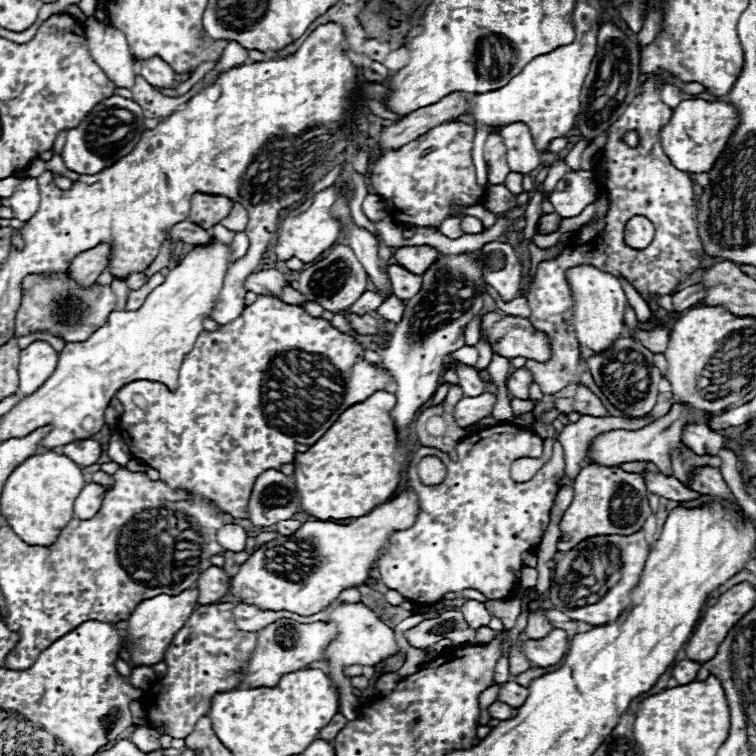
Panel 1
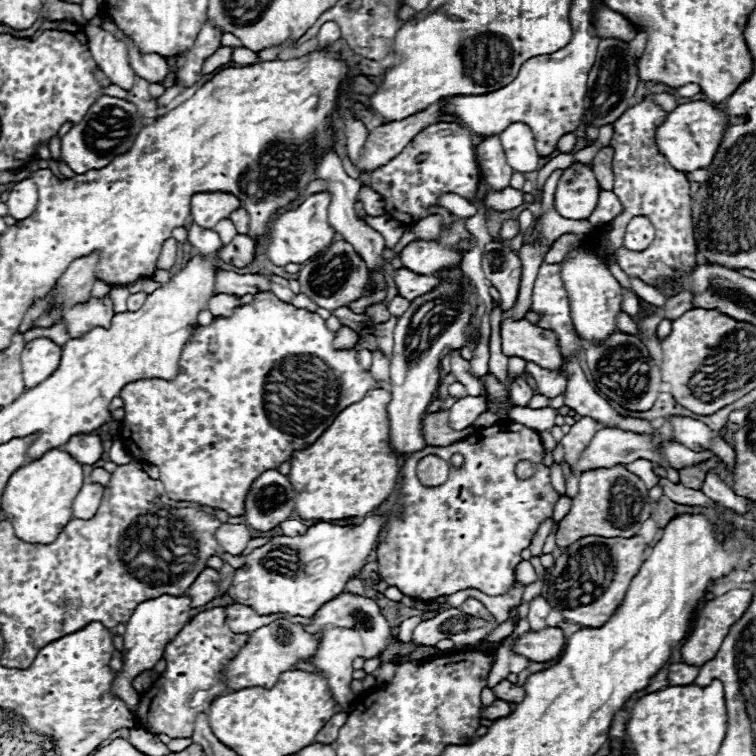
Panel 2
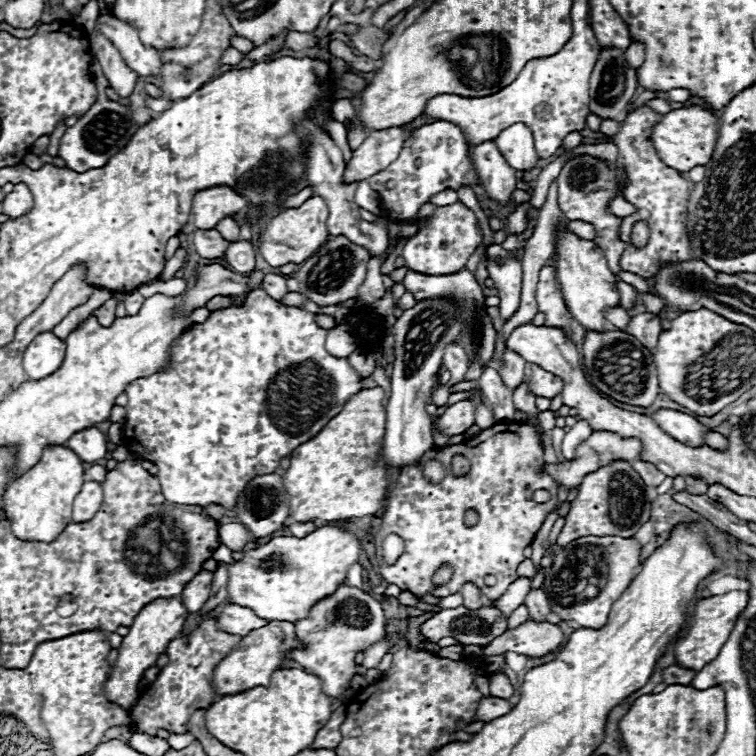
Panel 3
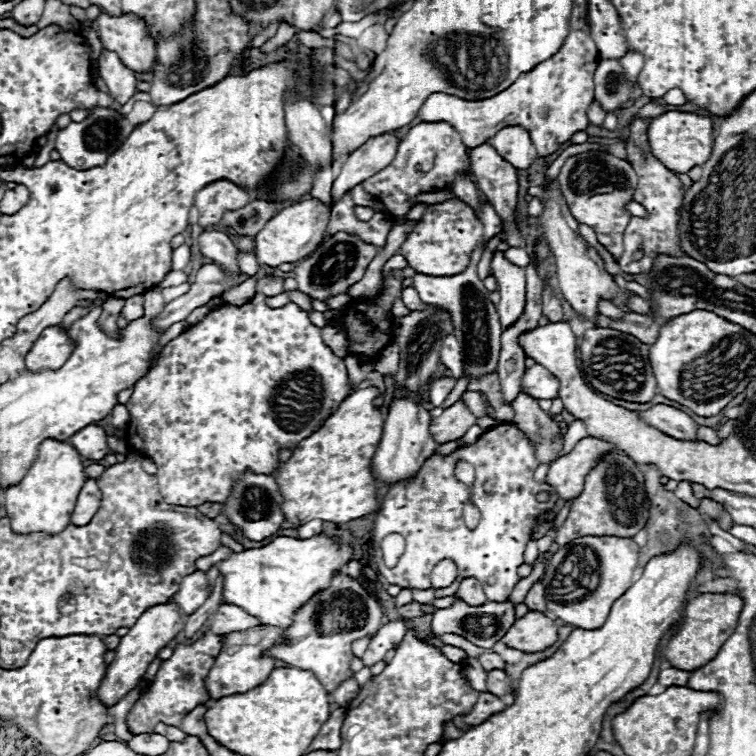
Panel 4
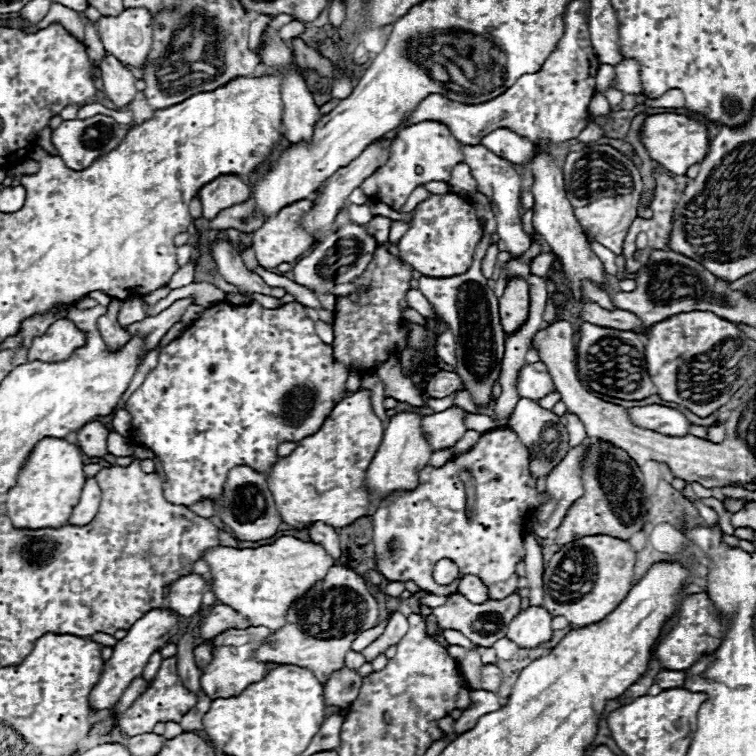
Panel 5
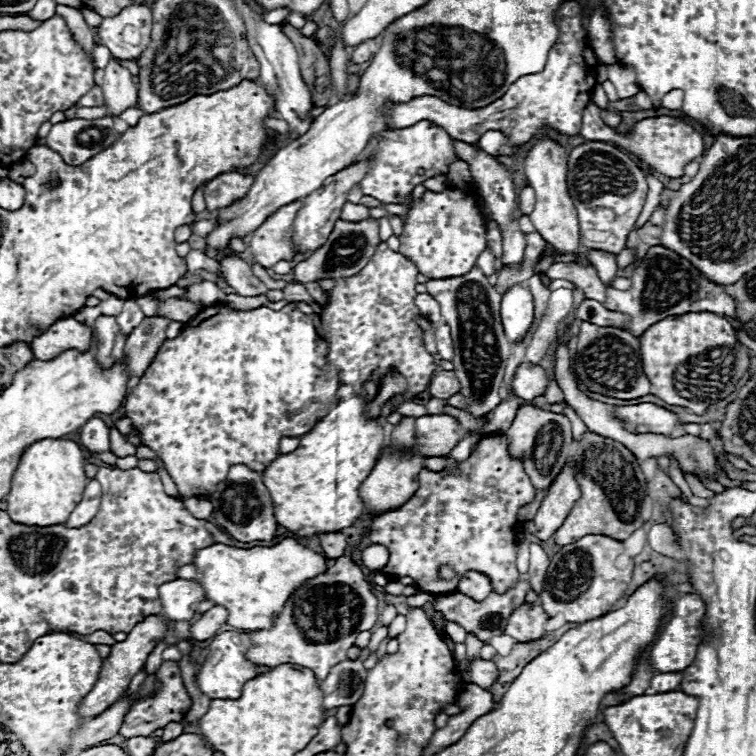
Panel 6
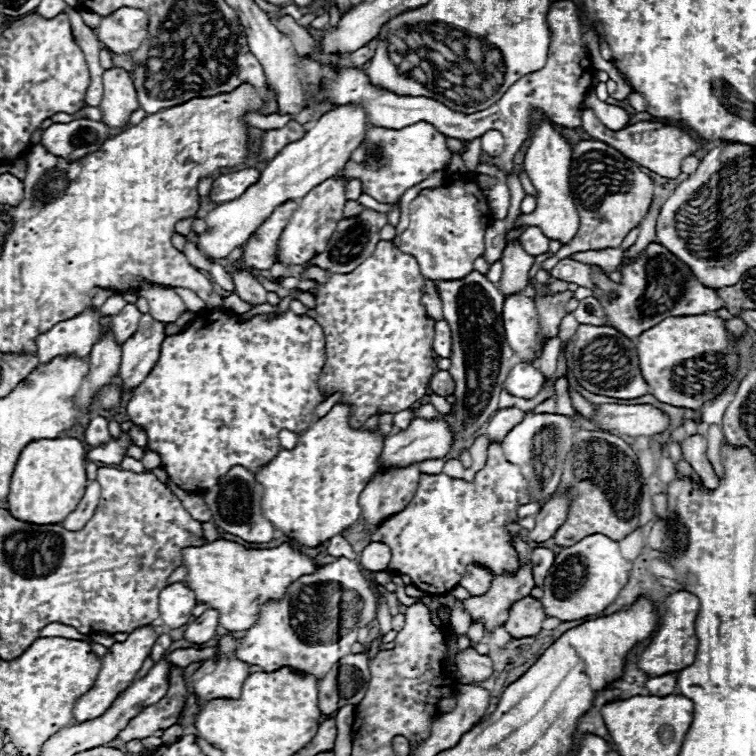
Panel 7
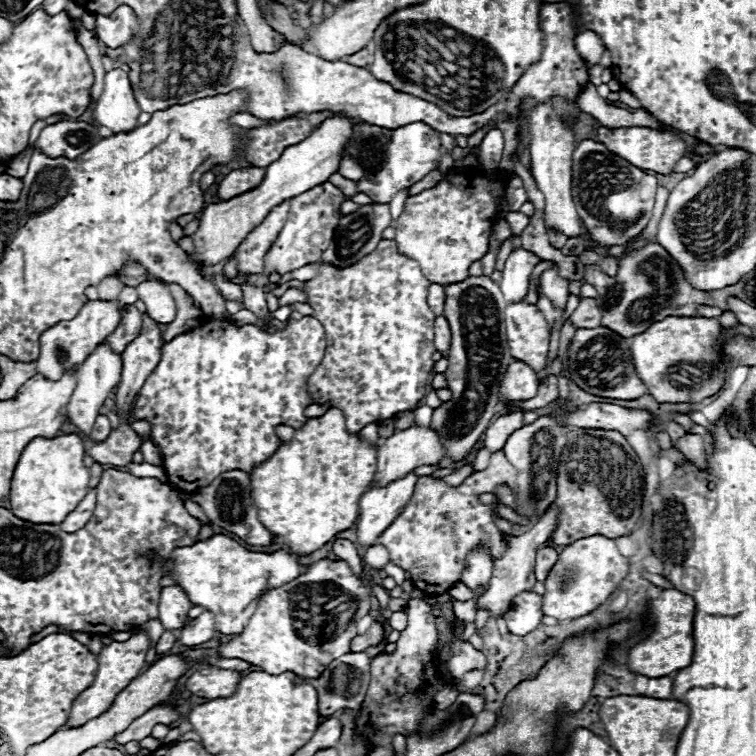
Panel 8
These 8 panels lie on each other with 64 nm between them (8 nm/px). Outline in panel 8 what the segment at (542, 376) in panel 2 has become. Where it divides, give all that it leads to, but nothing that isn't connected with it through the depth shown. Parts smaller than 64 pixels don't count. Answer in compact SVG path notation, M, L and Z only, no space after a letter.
M512 362L500 380L500 402L522 402L536 396L540 376L524 362Z

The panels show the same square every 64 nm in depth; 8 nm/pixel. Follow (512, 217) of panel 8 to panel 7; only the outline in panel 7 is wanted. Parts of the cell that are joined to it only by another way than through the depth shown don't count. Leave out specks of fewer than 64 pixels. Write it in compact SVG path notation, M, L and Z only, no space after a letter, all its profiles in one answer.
M542 116L538 126L532 132L530 146L524 158L524 170L528 178L532 180L534 188L538 190L538 200L536 200L536 210L532 214L521 214L515 221L513 229L520 226L538 226L548 238L560 240L562 244L568 244L578 228L580 228L580 218L574 206L574 198L570 192L570 164L572 164L572 146L570 142L554 128L550 120Z

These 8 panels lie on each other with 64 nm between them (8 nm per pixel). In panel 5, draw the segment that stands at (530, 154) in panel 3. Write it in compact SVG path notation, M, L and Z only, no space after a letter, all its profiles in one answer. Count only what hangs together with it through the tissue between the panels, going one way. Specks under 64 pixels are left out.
M498 128L486 134L480 140L480 144L488 146L488 150L492 150L494 154L500 154L500 158L508 158L508 162L514 162L514 164L526 164L536 150L530 140L520 138L518 134L506 128Z

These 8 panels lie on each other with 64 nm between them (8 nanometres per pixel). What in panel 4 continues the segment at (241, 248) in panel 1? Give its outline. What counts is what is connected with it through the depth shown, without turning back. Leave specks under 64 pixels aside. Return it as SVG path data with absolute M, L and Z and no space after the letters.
M238 254L238 264L242 266L242 270L244 270L248 276L254 276L254 274L260 270L254 254Z

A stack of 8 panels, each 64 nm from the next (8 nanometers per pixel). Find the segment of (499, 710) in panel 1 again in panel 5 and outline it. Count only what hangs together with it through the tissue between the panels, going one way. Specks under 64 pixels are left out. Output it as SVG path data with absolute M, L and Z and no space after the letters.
M470 688L470 698L472 698L472 704L452 724L456 736L460 736L466 730L470 730L478 722L480 716L490 714L490 712L494 712L494 710L498 710L502 706L502 700L496 694L488 692L488 690L474 690L474 688Z

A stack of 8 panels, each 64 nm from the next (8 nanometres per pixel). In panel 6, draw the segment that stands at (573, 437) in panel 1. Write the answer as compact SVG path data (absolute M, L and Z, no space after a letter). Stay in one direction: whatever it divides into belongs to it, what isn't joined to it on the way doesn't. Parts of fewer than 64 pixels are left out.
M562 402L562 404L564 404L562 414L564 414L564 416L570 420L570 422L572 422L572 434L574 434L574 440L578 440L578 438L580 438L580 436L582 436L582 434L588 430L588 428L584 426L584 422L580 420L580 416L578 416L578 414L576 414L576 412L574 412L574 410L572 410L572 408L566 404L566 402Z

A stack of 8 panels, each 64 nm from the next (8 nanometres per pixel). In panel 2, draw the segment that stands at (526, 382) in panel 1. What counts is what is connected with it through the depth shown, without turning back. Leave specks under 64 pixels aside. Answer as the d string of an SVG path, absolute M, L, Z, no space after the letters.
M524 374L510 384L510 390L508 390L508 392L510 392L510 402L512 402L514 406L522 406L522 408L526 408L528 402L530 402L530 398L534 396L532 388L526 384Z

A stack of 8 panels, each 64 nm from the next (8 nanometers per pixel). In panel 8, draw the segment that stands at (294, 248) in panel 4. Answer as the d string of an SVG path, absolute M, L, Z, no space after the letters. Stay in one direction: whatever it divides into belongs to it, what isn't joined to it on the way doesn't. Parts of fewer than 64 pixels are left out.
M282 202L278 206L274 206L268 216L260 222L260 226L256 226L256 230L252 230L244 242L236 248L234 258L238 262L238 272L248 276L248 274L258 274L262 272L262 262L266 252L270 250L272 242L276 240L276 236L280 234L286 218L288 218L288 210L290 210L290 202Z

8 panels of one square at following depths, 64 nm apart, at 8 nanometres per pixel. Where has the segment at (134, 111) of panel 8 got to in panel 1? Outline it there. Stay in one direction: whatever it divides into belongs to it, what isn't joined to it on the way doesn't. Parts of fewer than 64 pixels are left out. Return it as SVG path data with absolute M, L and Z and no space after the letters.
M88 18L84 22L84 32L88 50L104 74L108 74L108 78L118 88L132 88L136 74L126 36L120 30L94 18Z

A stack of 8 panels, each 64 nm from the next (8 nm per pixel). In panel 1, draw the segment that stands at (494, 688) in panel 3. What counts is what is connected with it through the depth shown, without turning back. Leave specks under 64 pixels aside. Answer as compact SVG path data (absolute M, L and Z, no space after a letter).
M506 682L504 686L500 686L498 700L506 702L506 704L512 706L512 708L522 706L526 698L528 698L528 688L524 688L524 686L516 684L516 682Z

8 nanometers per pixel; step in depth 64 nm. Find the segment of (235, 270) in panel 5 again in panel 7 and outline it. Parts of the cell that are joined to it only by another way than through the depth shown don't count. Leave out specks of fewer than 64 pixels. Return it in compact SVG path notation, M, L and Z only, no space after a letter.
M248 270L236 272L232 276L232 280L234 280L234 286L236 286L236 294L244 302L248 302L248 304L264 304L266 302L266 290L264 290L264 286Z

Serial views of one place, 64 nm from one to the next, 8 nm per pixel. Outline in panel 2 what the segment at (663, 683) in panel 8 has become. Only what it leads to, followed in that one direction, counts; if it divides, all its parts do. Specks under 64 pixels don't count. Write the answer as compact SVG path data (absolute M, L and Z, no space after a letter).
M672 664L668 668L668 682L676 684L676 686L686 686L692 684L694 678L698 676L698 668L696 666L688 666L688 664Z

